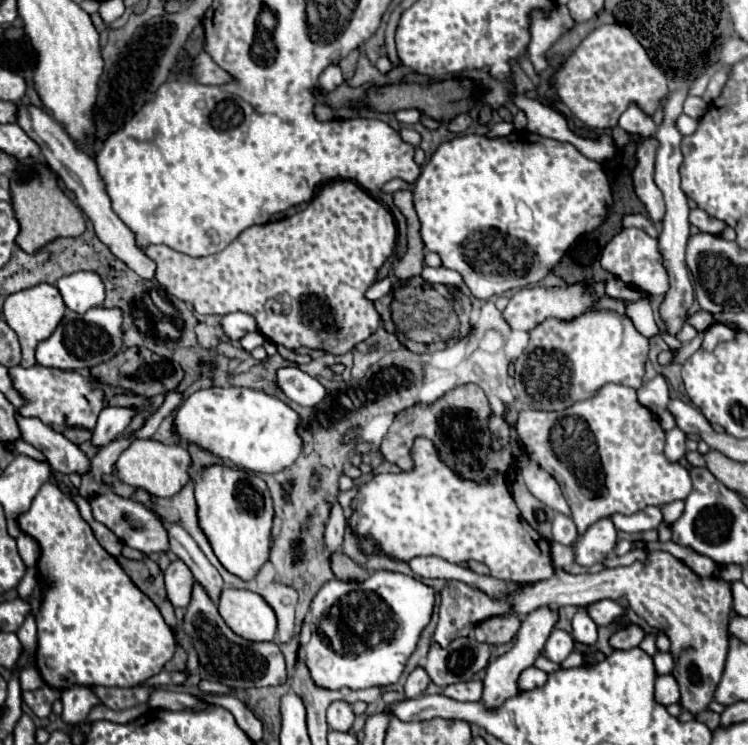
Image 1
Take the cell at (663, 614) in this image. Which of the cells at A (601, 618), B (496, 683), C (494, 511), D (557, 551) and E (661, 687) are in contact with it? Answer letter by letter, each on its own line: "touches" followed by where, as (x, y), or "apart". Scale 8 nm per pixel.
A: touches (610, 599)
B: touches (541, 607)
C: touches (438, 557)
D: touches (562, 569)
E: touches (678, 686)

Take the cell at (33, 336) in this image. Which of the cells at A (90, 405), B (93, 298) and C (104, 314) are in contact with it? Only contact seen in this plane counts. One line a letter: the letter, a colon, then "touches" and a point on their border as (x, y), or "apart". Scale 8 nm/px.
A: touches (27, 367)
B: touches (61, 296)
C: touches (48, 336)

